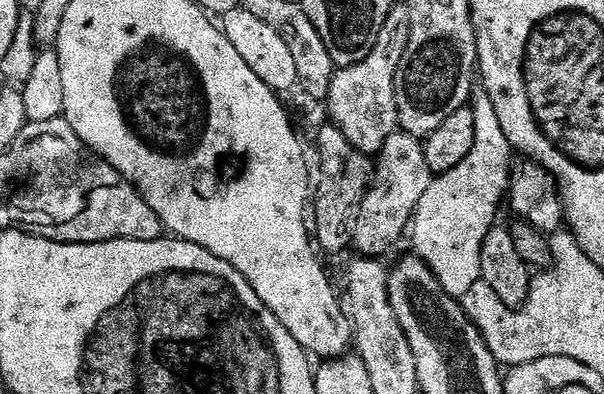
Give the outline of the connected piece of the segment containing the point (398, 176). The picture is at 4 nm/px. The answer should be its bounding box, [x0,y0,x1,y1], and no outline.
[352,131,433,258]

